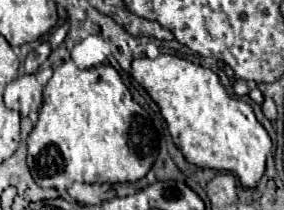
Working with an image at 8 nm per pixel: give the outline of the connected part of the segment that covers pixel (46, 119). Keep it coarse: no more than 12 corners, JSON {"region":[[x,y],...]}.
{"region":[[111,64],[55,68],[27,164],[41,188],[137,182],[157,156]]}

